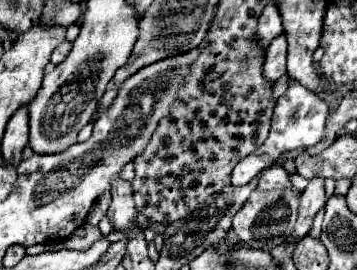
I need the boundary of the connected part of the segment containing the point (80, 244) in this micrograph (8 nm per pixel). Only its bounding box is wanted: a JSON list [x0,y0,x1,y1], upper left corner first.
[64,223,102,250]

